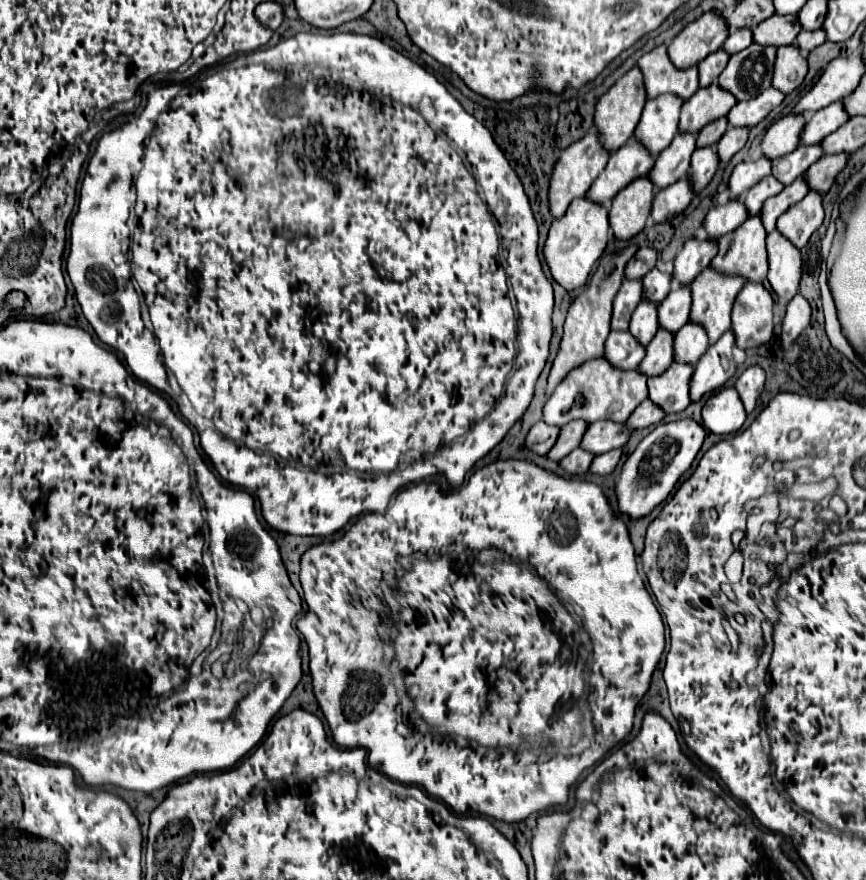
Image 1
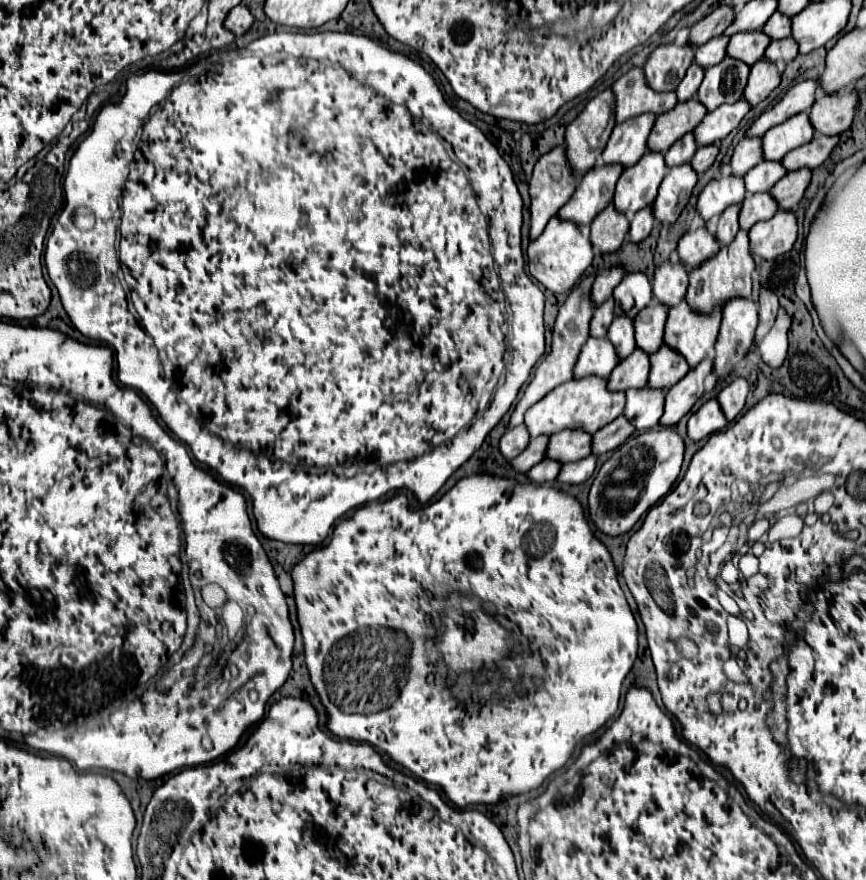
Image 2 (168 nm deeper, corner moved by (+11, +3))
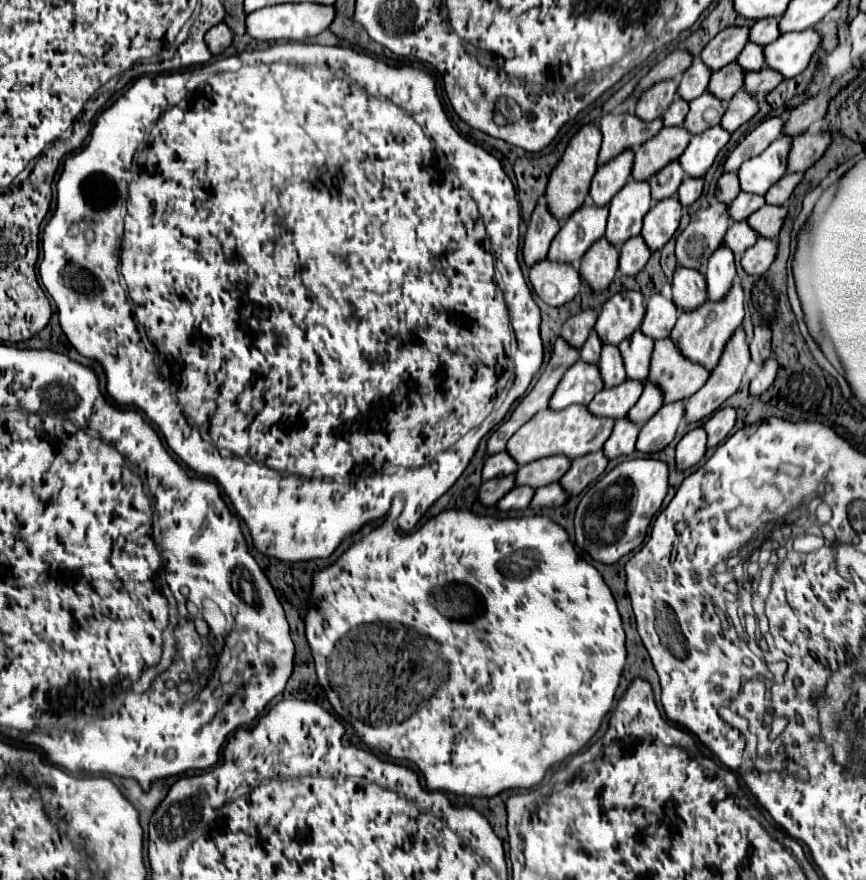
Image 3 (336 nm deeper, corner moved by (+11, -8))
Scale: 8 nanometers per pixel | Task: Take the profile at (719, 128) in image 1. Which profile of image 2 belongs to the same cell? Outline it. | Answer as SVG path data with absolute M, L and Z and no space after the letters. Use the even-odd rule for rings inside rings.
M689 133L665 153L665 165L671 169L671 167L677 167L677 165L689 163L691 157L695 155L695 151L697 151L697 147L693 143L693 133Z

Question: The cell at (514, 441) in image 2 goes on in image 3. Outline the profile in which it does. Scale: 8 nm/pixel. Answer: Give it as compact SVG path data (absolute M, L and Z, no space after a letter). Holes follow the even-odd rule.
M503 450L501 454L493 454L485 460L483 466L483 480L491 480L497 476L507 476L511 472L515 472L519 466L517 462L513 462L513 458L509 458L509 452Z

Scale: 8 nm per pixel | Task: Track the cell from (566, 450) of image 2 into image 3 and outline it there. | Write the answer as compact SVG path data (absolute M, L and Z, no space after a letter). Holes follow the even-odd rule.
M561 456L541 458L541 462L529 462L529 466L521 466L517 470L517 486L527 484L533 488L541 488L545 484L557 482L557 478L561 478L561 474L569 470L569 462L571 460Z

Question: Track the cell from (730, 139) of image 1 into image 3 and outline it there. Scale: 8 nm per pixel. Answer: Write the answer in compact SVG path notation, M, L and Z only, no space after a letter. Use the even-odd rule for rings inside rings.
M703 176L701 178L685 178L683 180L683 184L679 186L679 200L681 200L681 204L687 208L687 206L691 206L699 196L701 196L701 192L703 192Z

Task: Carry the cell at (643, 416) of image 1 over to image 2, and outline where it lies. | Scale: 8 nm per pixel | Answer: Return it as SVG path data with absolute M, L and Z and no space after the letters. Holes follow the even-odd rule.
M617 417L613 423L609 423L609 427L603 427L601 431L597 431L593 435L593 447L591 453L595 457L617 449L621 443L625 443L633 433L633 427L629 427L629 423L625 423L625 417Z

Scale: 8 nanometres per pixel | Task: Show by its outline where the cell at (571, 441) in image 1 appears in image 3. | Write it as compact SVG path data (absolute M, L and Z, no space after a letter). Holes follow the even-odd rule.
M509 474L507 478L493 478L481 484L479 488L479 500L485 506L493 506L497 504L509 490L513 488L513 474Z

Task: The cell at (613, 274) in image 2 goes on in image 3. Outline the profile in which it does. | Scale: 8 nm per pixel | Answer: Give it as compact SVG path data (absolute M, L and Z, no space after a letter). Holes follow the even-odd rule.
M591 308L591 310L583 310L583 312L575 314L573 318L569 318L569 320L563 324L563 330L561 330L563 338L565 338L569 344L581 348L583 342L587 340L587 336L589 336L589 332L593 330L595 322L597 322L597 314L599 314L599 312Z

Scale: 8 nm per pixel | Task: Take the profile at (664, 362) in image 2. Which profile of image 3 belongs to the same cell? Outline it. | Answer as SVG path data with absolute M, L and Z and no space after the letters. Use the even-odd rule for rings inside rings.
M647 382L645 390L639 398L639 402L629 410L629 418L637 424L645 424L659 408L663 406L663 394L661 394L661 386L657 386L655 382Z

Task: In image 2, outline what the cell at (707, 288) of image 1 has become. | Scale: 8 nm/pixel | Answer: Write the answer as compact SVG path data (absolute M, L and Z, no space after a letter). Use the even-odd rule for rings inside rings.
M681 301L673 311L669 311L665 323L663 343L679 353L689 369L695 369L715 345L719 333L721 315L709 315L709 319L701 319L701 315L693 315L685 301Z

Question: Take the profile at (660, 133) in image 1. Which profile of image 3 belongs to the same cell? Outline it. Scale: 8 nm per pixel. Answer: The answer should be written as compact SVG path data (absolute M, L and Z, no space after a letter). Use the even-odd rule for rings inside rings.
M635 152L621 154L621 158L613 158L609 166L597 168L593 182L591 182L591 192L589 192L589 198L593 204L597 206L609 204L611 198L625 186L633 170L633 158L635 158Z

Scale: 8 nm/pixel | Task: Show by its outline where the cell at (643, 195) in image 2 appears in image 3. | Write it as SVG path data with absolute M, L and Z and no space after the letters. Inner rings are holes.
M629 178L625 188L621 188L611 200L605 238L615 246L621 246L631 236L637 236L641 232L643 216L651 208L651 202L653 198L649 182L637 182Z

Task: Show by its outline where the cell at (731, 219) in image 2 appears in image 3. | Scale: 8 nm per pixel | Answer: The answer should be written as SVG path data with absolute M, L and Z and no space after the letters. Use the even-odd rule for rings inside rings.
M721 244L719 250L715 250L709 258L709 264L705 268L705 278L707 278L707 294L709 300L719 300L727 294L735 280L735 262L733 262L733 252Z

